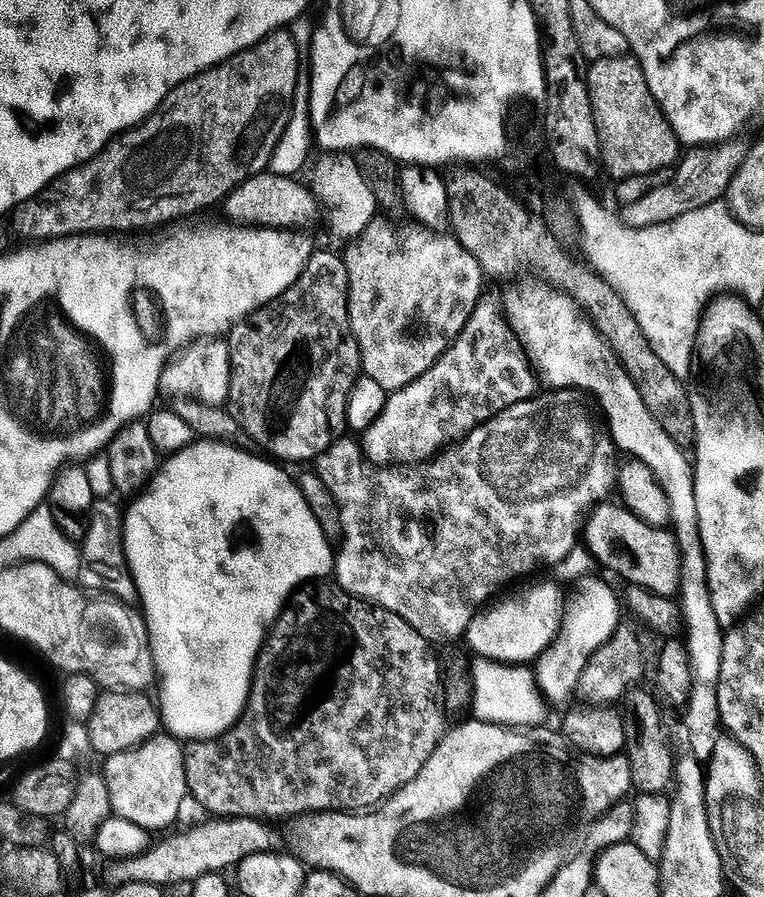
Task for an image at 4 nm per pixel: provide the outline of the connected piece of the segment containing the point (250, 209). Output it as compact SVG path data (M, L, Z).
M263 172L254 178L250 178L246 182L239 184L227 200L223 201L222 209L229 216L231 223L236 226L243 226L245 229L259 229L275 228L277 230L296 230L304 224L312 216L312 200L314 204L314 192L308 188L303 188L300 185L299 179L290 176L279 176L273 172Z

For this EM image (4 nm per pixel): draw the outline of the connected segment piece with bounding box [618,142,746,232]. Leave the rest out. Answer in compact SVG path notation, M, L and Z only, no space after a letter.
M740 142L693 147L689 151L692 153L689 156L687 153L679 161L678 167L673 171L672 180L666 182L666 186L658 186L658 190L650 190L646 198L621 207L618 217L623 227L639 232L648 227L662 226L672 219L680 218L700 207L710 206L716 201L723 201L728 195L730 182L734 182L734 174L738 174L738 166L742 166L745 151L745 145L740 145Z

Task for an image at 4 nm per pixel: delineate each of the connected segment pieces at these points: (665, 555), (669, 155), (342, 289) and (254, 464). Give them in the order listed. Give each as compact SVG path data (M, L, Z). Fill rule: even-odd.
M597 503L591 509L591 511L593 510L592 517L589 520L587 517L582 528L583 543L584 540L588 543L588 548L592 551L593 558L598 563L605 564L608 568L614 567L616 564L616 544L621 544L624 547L625 554L628 555L628 568L632 571L631 583L636 584L638 587L644 587L646 591L650 591L654 595L675 597L680 590L680 552L673 533L662 528L650 526L619 503L616 503L617 505L608 503Z
M631 54L623 56L606 56L595 61L592 69L587 69L586 79L589 93L592 95L595 135L598 137L598 149L604 155L604 164L608 172L616 176L617 181L631 176L645 176L663 168L672 168L681 159L682 145L674 134L670 122L660 104L650 94L650 86L640 61Z
M313 251L312 256L308 259L308 265L304 268L302 275L296 279L294 286L287 288L277 300L271 300L270 303L263 304L256 312L251 312L249 316L232 329L227 337L228 348L232 352L232 377L230 378L228 404L239 421L239 427L242 429L243 435L246 434L254 443L261 444L265 448L263 451L277 461L285 462L284 460L289 460L292 464L300 464L303 460L315 461L317 456L320 456L330 446L334 446L337 440L349 431L348 403L352 397L354 386L362 379L360 347L354 338L354 330L350 326L349 294L350 274L346 270L343 255L337 254L335 256L332 252Z
M204 438L199 442L194 442L189 448L184 448L181 452L169 455L156 475L152 477L152 483L129 503L133 504L126 508L124 518L126 558L134 582L140 591L139 603L144 604L142 612L148 622L150 648L152 646L151 651L154 653L156 666L161 676L158 689L160 688L162 724L181 742L214 738L223 732L228 732L239 722L244 714L245 706L248 705L248 692L252 689L256 660L260 657L260 649L264 647L272 625L276 623L288 601L292 599L293 592L303 588L309 582L331 577L334 572L333 545L328 542L318 518L307 505L299 483L293 477L291 480L280 469L283 467L279 463L263 455L260 457L252 452L243 452L242 449L235 448L232 444L234 443L225 442L223 439Z

